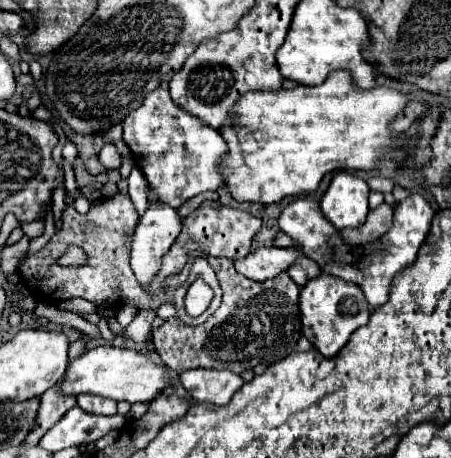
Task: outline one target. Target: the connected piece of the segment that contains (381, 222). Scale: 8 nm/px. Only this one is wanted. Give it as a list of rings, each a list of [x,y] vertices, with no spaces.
[[[386,203],[380,205],[376,211],[368,213],[368,223],[358,229],[344,229],[340,231],[340,237],[350,245],[362,245],[380,239],[386,229],[392,225],[392,207]]]

